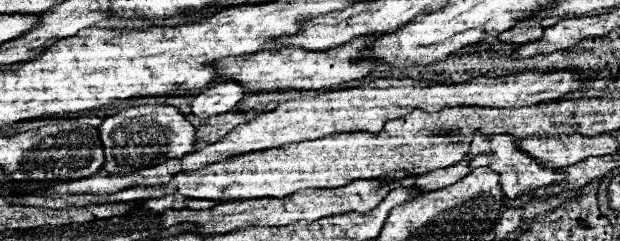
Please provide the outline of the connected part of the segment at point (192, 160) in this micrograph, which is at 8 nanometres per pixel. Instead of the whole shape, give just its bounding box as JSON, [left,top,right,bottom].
[37,71,587,195]

